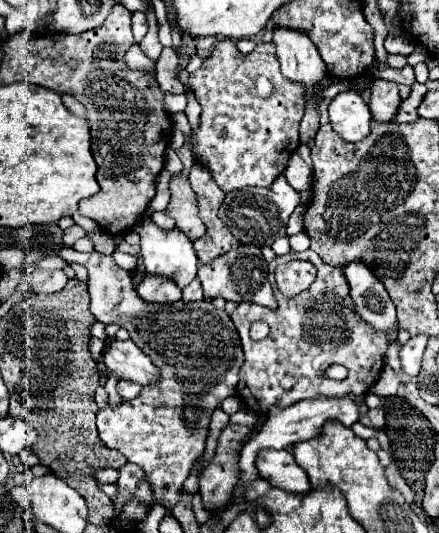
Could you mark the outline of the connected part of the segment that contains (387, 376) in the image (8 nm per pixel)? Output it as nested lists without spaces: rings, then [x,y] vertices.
[[[386,365],[380,373],[380,377],[376,379],[376,387],[372,387],[370,391],[380,395],[380,397],[390,397],[390,395],[396,395],[398,391],[398,385],[400,385],[400,377]]]

